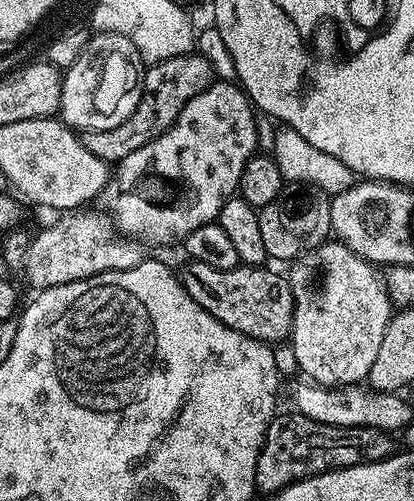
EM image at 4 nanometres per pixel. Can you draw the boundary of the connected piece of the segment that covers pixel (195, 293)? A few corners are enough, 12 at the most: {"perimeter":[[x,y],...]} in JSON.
{"perimeter":[[267,266],[181,271],[213,318],[275,346],[290,337],[290,279]]}

